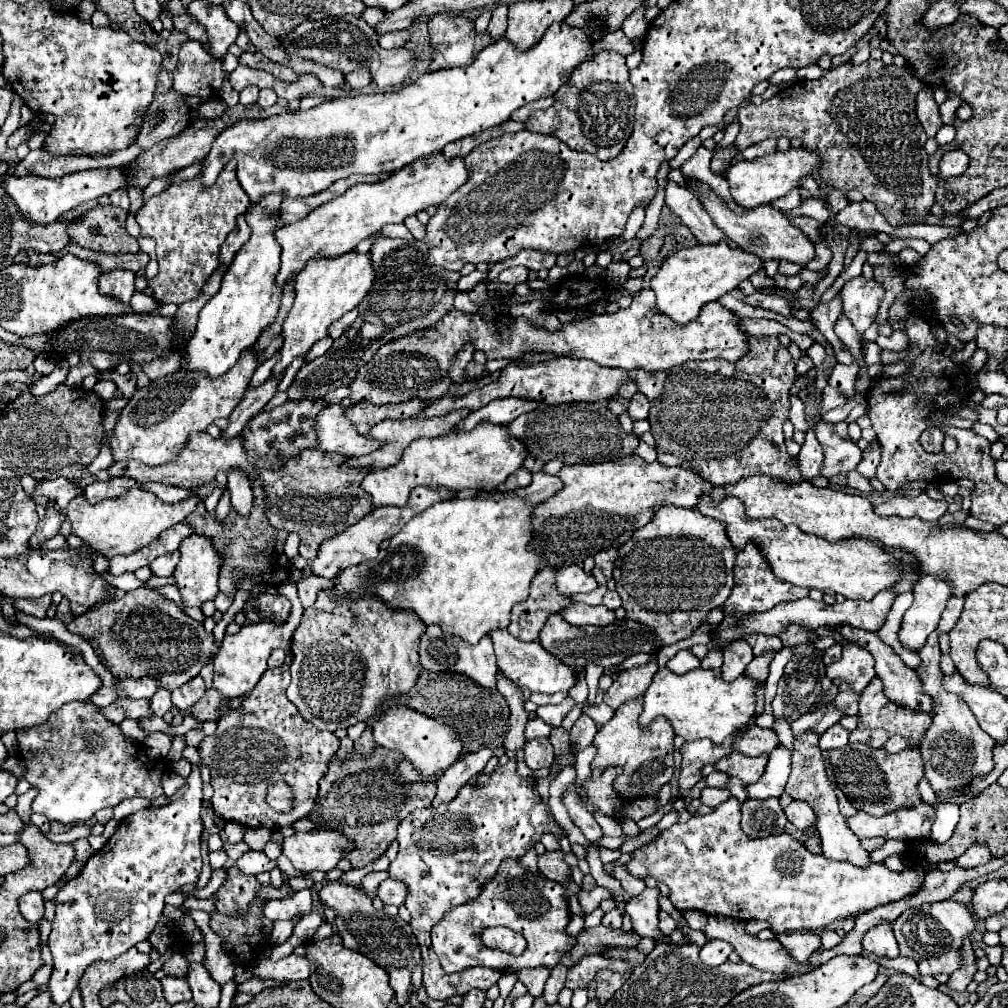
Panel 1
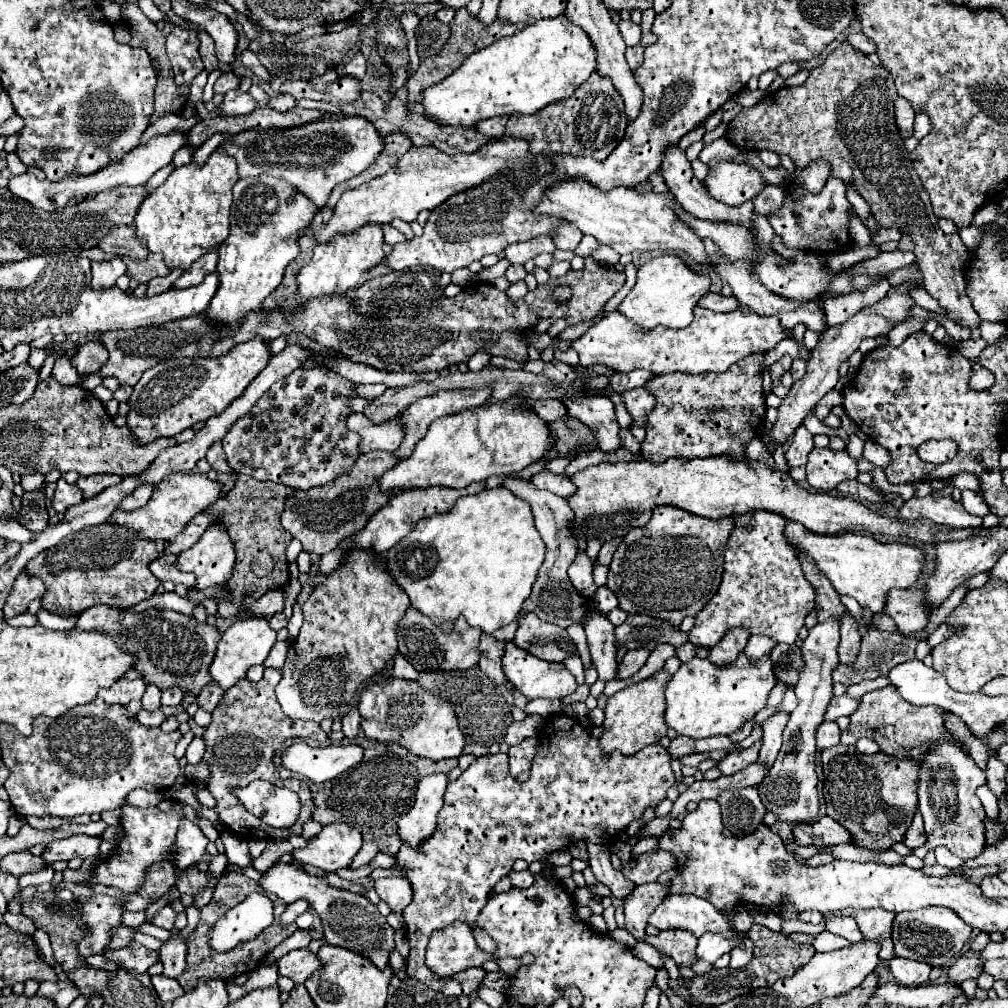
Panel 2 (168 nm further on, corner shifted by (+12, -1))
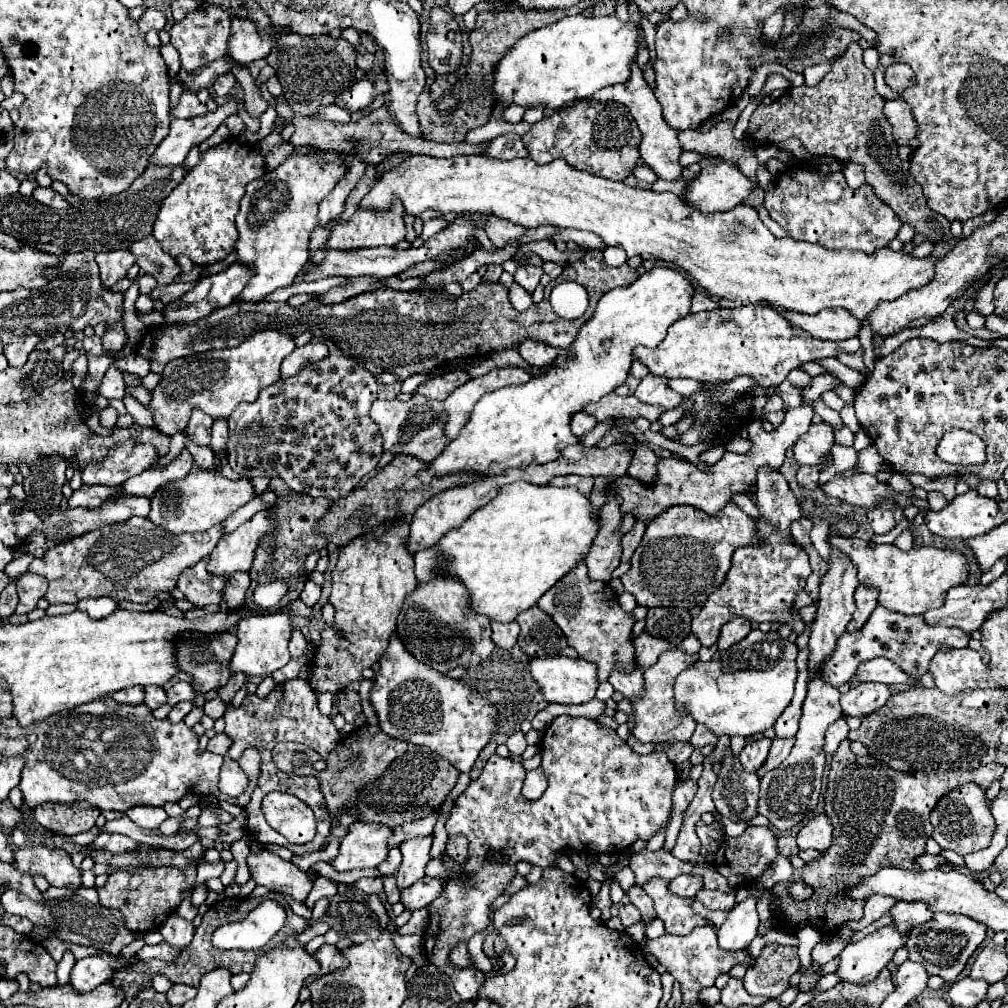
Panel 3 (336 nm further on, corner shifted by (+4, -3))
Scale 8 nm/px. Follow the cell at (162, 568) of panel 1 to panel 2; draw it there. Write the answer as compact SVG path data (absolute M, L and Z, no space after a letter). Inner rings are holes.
M159 556L159 560L155 560L155 564L151 564L151 572L161 580L171 580L175 584L185 584L187 588L195 586L195 576L193 574L185 574L175 566L173 556L169 556L169 560L165 556Z

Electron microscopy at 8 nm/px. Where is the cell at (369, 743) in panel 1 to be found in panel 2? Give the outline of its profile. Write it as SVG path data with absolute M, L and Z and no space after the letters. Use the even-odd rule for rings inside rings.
M351 708L351 710L341 718L341 724L343 724L343 734L345 734L345 738L355 738L355 736L357 736L357 730L359 730L359 710L357 710L357 708Z

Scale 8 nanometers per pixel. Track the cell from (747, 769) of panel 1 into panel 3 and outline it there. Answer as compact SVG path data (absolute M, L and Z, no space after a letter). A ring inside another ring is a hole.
M763 738L763 740L757 740L753 744L747 744L743 748L743 752L739 754L739 762L741 762L743 770L757 772L763 766L767 754L769 754L769 748L771 748L771 740L769 738Z

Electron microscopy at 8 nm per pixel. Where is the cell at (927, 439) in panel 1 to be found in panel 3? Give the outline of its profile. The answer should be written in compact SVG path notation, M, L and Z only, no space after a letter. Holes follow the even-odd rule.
M953 428L941 438L937 456L949 464L981 464L985 462L985 444L977 434Z

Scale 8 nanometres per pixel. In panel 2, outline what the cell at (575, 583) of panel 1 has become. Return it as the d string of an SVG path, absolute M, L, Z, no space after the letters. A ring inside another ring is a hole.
M579 552L575 562L569 568L571 582L575 584L575 588L579 588L579 592L583 592L583 596L593 596L597 590L593 582L593 566L595 566L595 560L591 560L585 552Z

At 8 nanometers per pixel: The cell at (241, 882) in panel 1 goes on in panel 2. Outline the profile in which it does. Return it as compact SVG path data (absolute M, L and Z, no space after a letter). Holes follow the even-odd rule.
M195 864L193 866L187 866L185 868L185 874L179 870L179 868L175 868L175 874L181 874L181 876L177 876L177 890L181 892L181 894L191 894L191 896L195 896L199 890L203 890L205 886L207 886L207 882L209 882L209 874L205 874L205 872L201 872Z

